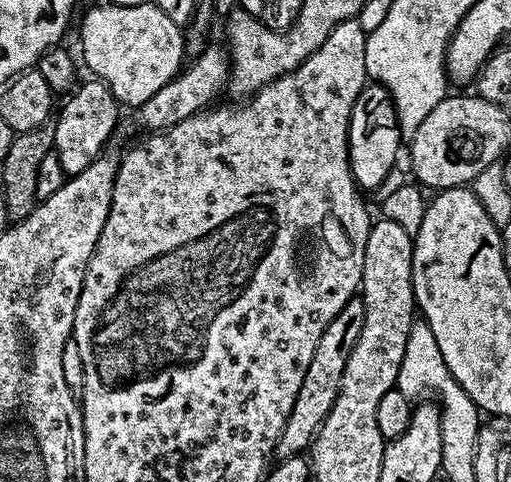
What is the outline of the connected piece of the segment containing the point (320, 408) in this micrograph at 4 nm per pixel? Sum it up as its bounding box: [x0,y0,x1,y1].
[273,298,364,461]

